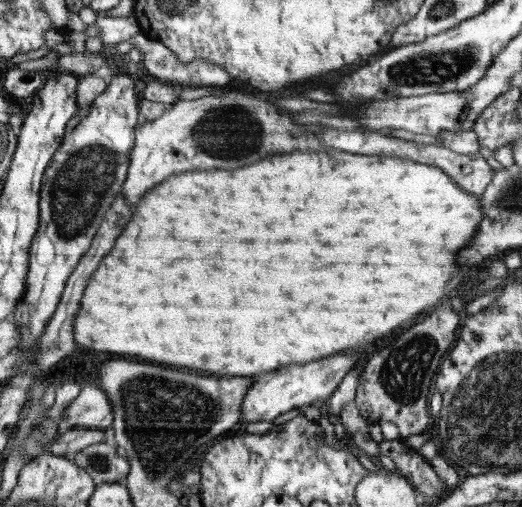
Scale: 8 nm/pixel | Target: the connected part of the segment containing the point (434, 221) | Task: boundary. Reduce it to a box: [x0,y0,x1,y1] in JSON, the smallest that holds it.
[74,151,484,375]

